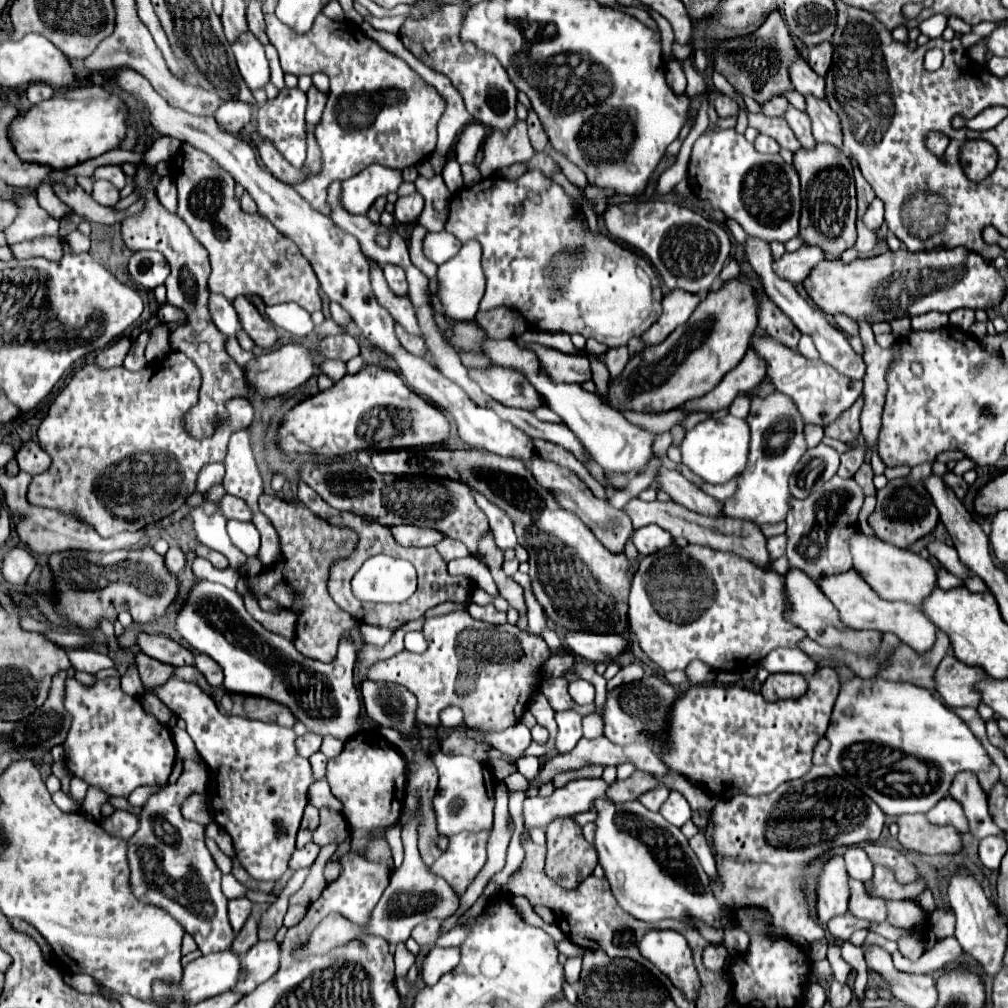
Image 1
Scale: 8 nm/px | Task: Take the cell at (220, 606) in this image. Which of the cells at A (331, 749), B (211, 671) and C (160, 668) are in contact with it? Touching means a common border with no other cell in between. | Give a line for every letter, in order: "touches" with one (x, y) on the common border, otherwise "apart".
A: touches (336, 736)
B: touches (216, 663)
C: apart

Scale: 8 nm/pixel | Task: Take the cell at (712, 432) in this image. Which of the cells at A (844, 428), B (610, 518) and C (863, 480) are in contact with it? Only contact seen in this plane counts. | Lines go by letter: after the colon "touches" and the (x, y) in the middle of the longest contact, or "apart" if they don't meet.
A: apart
B: apart
C: apart

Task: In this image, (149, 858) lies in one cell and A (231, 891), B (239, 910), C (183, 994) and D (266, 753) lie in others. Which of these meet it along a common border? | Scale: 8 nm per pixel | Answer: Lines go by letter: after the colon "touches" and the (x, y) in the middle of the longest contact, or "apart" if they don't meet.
A: touches (221, 888)
B: touches (229, 919)
C: touches (216, 951)
D: touches (208, 772)

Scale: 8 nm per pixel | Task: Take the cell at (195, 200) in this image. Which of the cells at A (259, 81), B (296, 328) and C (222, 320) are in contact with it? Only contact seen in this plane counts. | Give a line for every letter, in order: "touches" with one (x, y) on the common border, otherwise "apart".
A: apart
B: touches (293, 302)
C: touches (222, 295)

